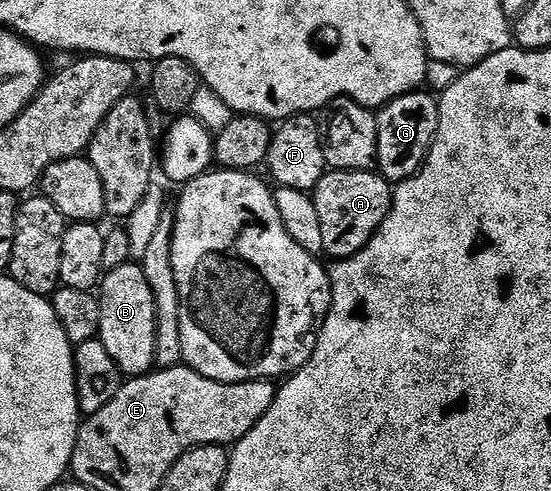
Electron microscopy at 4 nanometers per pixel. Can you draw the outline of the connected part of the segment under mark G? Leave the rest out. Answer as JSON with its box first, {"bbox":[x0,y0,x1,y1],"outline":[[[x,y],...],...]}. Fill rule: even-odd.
{"bbox":[377,89,438,185],"outline":[[[426,89],[410,91],[407,95],[401,95],[386,104],[377,112],[378,117],[378,165],[377,170],[392,185],[403,183],[411,179],[422,170],[422,164],[426,162],[430,146],[434,144],[434,138],[438,132],[438,99],[430,96]]]}

